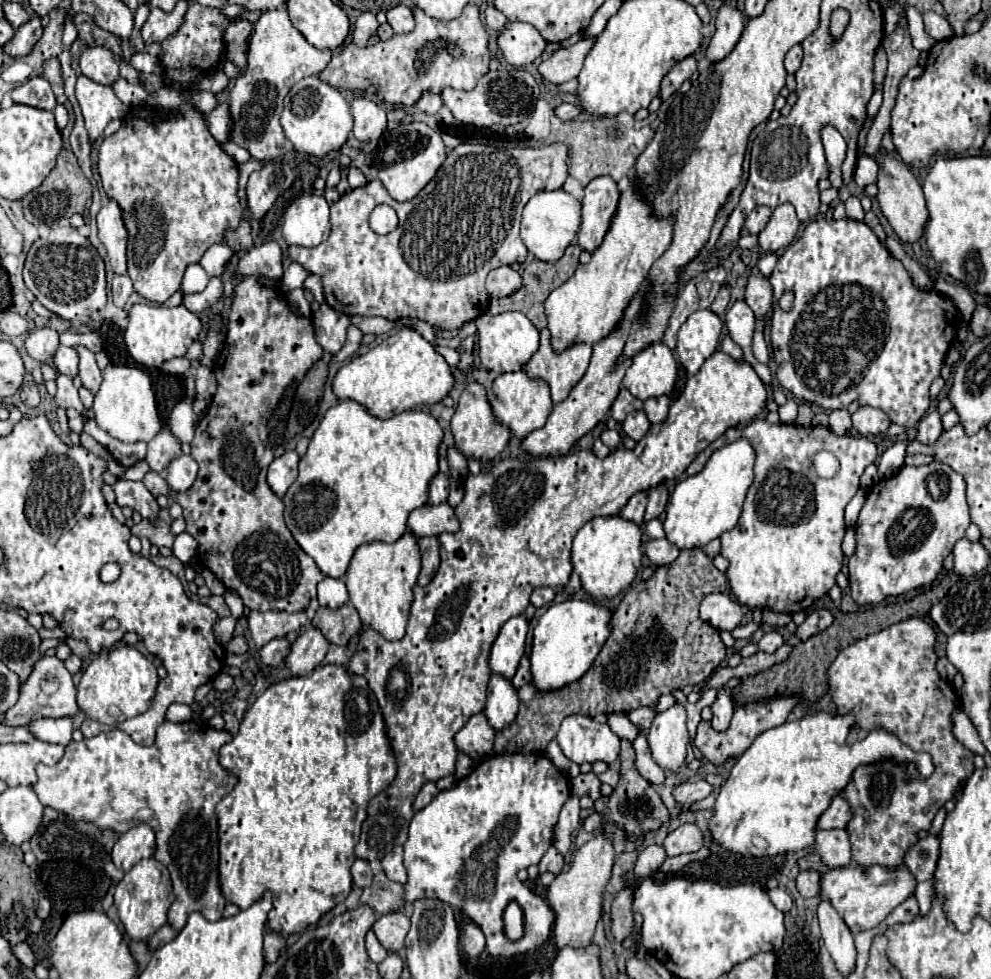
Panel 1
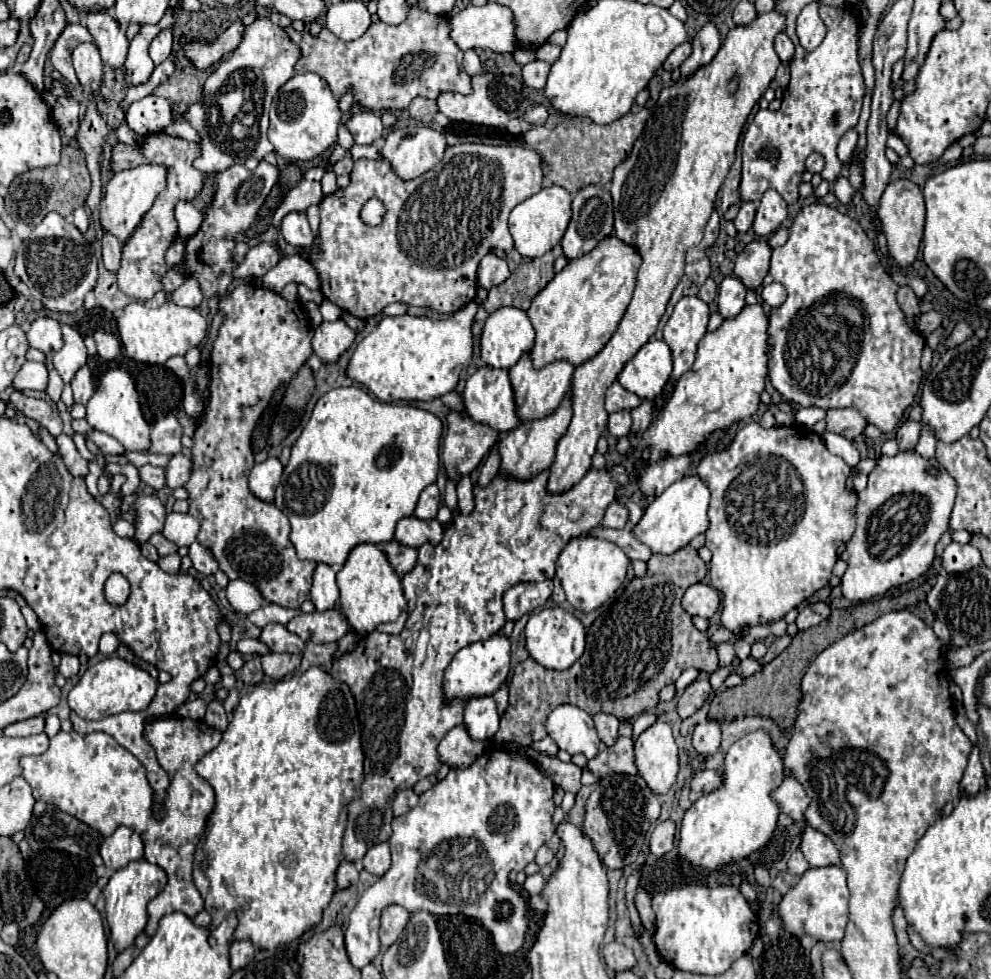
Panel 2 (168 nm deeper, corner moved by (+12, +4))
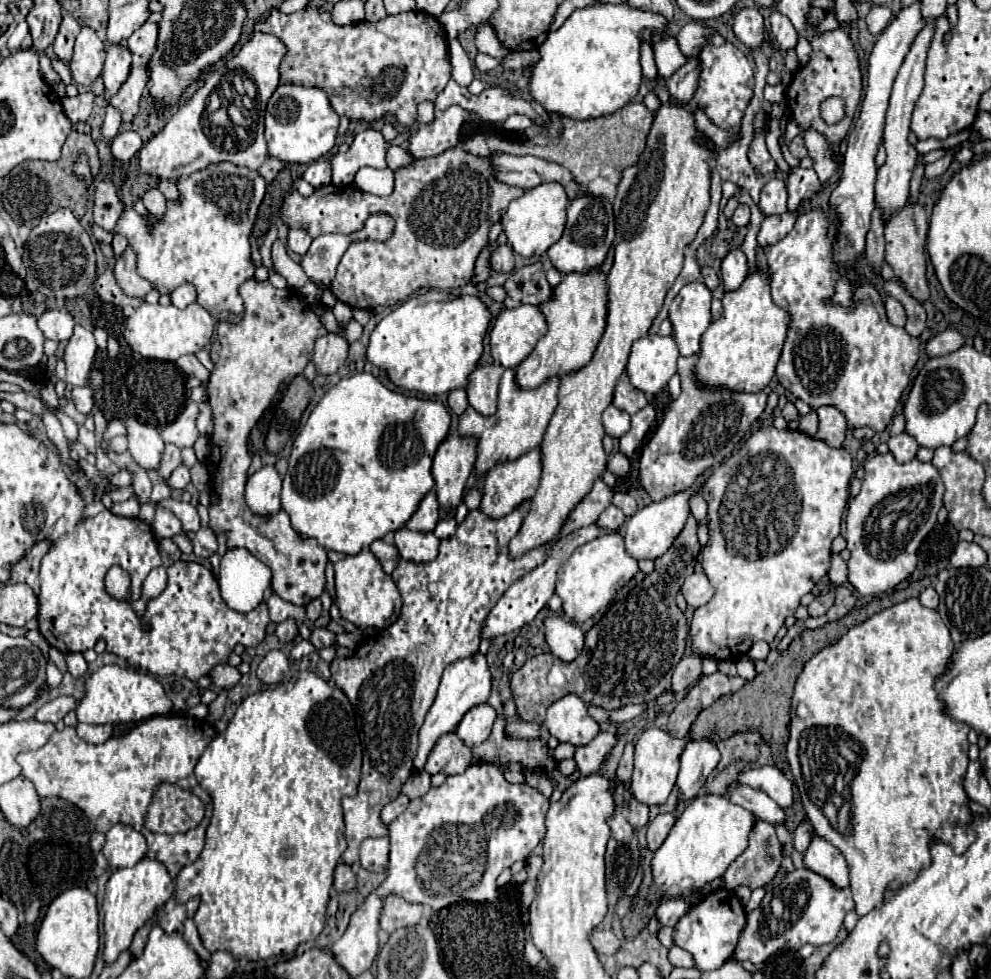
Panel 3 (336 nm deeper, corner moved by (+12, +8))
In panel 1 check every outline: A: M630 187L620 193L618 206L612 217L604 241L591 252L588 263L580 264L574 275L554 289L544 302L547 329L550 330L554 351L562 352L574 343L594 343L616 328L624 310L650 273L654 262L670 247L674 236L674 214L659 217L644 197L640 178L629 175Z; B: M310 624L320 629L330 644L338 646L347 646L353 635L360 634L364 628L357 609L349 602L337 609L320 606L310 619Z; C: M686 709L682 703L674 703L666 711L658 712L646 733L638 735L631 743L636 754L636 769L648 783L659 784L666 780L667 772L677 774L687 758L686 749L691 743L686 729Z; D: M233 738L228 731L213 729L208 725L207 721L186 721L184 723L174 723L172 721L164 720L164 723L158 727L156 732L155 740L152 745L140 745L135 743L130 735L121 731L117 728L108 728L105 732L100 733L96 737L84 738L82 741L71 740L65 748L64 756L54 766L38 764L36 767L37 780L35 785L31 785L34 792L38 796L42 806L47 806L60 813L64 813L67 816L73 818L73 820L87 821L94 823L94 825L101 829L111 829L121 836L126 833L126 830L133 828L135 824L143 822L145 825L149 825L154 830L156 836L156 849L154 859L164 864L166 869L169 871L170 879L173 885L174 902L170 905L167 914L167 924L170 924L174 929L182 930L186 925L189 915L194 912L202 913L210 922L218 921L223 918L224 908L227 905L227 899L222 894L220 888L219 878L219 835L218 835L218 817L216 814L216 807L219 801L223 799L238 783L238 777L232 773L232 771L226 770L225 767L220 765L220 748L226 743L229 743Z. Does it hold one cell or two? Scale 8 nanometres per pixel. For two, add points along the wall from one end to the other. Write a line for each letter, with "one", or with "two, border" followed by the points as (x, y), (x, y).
A: one
B: one
C: two, border (646, 733), (651, 756), (666, 772)
D: one

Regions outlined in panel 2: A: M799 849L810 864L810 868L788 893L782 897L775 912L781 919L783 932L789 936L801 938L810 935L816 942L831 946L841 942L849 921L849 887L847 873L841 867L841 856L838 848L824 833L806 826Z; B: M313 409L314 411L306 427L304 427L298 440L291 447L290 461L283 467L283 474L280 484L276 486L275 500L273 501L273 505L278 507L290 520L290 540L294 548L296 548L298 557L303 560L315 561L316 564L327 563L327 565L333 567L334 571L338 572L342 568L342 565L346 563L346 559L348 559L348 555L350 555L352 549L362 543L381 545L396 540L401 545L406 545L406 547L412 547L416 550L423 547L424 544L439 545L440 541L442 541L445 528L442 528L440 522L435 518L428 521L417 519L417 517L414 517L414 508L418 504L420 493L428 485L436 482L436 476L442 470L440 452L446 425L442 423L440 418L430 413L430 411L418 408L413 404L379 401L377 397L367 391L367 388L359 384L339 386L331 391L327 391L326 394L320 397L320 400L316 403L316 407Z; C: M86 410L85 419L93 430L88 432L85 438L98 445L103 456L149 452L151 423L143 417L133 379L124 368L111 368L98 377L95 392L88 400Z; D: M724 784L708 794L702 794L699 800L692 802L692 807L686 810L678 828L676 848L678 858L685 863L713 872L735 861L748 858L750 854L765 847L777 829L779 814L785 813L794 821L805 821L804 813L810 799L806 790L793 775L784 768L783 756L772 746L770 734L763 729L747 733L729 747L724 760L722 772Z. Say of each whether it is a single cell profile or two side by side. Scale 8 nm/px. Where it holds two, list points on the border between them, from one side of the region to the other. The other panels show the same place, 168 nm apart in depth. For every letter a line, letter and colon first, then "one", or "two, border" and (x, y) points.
A: two, border (840, 866), (825, 866), (810, 867)
B: two, border (413, 514), (402, 518), (396, 524), (394, 539)
C: two, border (93, 430), (100, 430), (113, 436), (122, 445), (125, 452)
D: two, border (788, 773), (769, 794), (781, 812)

